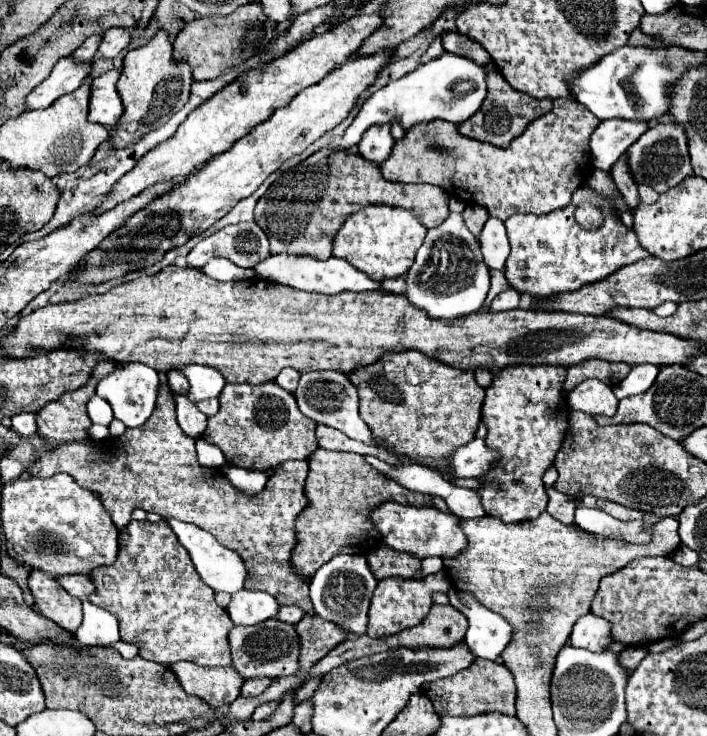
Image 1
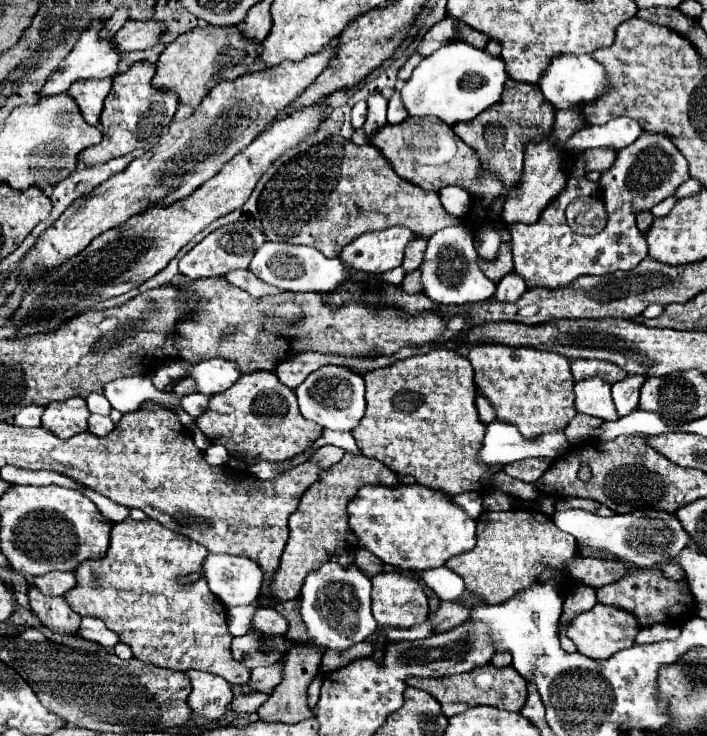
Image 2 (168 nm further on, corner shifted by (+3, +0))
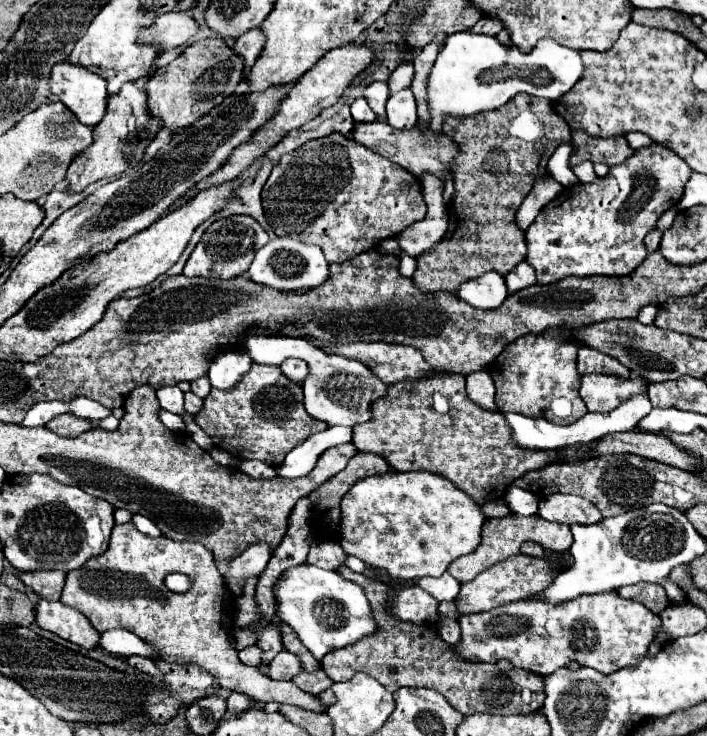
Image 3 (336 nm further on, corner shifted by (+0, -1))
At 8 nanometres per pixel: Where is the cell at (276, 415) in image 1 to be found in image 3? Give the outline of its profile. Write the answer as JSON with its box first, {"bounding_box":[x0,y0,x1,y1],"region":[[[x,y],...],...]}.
{"bounding_box":[195,362,327,468],"region":[[[257,362],[251,364],[251,370],[233,388],[211,388],[209,396],[203,400],[201,412],[195,416],[195,424],[205,430],[217,448],[229,452],[233,458],[255,458],[273,468],[281,466],[287,452],[297,444],[327,428],[321,420],[307,416],[299,382],[289,380],[277,366]]]}

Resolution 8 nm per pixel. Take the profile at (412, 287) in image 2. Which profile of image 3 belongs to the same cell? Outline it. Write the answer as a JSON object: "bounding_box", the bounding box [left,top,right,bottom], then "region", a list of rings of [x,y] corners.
{"bounding_box":[413,94,571,292],"region":[[[527,94],[511,98],[499,110],[479,112],[475,116],[445,116],[443,132],[459,146],[459,154],[451,164],[455,194],[449,202],[449,230],[439,244],[435,244],[431,250],[423,252],[417,258],[419,268],[413,276],[413,282],[417,288],[423,288],[427,292],[455,292],[463,282],[479,278],[483,272],[489,270],[497,270],[501,276],[505,276],[507,272],[511,272],[511,268],[515,268],[515,264],[519,264],[527,256],[525,232],[515,224],[515,214],[525,196],[535,186],[535,182],[547,176],[547,162],[551,154],[557,150],[559,144],[571,138],[571,128],[559,114],[555,114],[549,100]]]}

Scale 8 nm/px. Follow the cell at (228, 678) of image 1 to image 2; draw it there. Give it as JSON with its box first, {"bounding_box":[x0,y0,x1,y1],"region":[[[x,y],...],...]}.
{"bounding_box":[184,671,234,719],"region":[[[184,671],[192,683],[192,693],[188,697],[188,705],[194,713],[208,717],[208,719],[218,719],[224,715],[226,707],[234,699],[232,685],[214,673],[204,673],[204,671]]]}

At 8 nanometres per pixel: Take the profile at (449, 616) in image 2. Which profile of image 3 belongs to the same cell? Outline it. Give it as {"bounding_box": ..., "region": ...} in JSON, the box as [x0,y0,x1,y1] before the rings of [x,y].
{"bounding_box":[455,550,565,614],"region":[[[545,550],[543,558],[533,558],[533,556],[525,556],[525,554],[507,558],[505,562],[497,562],[491,568],[487,568],[485,572],[481,572],[475,580],[461,584],[461,592],[455,598],[457,610],[461,614],[475,614],[475,612],[485,612],[485,610],[497,608],[501,604],[537,596],[553,584],[555,576],[561,570],[565,570],[565,564],[559,560],[559,554],[549,552],[549,550]]]}

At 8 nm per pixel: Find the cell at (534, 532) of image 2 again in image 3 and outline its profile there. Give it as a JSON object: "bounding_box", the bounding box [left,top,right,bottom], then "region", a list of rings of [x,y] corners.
{"bounding_box":[447,514,573,582],"region":[[[509,514],[505,518],[489,518],[483,522],[483,530],[481,530],[481,544],[477,546],[475,552],[457,558],[455,562],[451,562],[451,566],[447,568],[447,572],[457,580],[457,582],[469,582],[473,580],[479,572],[487,570],[489,566],[509,558],[509,556],[517,556],[519,554],[519,546],[525,542],[537,542],[541,544],[545,550],[555,550],[555,552],[567,552],[573,544],[573,534],[569,530],[567,524],[559,524],[559,522],[549,522],[543,520],[541,516],[519,516],[519,514]]]}

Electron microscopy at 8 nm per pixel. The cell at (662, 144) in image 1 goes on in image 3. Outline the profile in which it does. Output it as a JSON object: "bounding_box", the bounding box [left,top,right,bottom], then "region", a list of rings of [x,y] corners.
{"bounding_box":[527,144,691,284],"region":[[[651,144],[651,148],[635,150],[627,162],[617,164],[609,170],[605,178],[597,178],[591,184],[575,184],[565,188],[555,200],[551,200],[535,218],[535,222],[527,228],[527,262],[537,272],[539,284],[559,282],[567,276],[627,276],[631,274],[647,256],[643,238],[655,228],[659,216],[669,208],[675,208],[677,200],[683,196],[685,182],[691,176],[691,168],[683,164],[675,152],[663,148],[661,144]]]}

